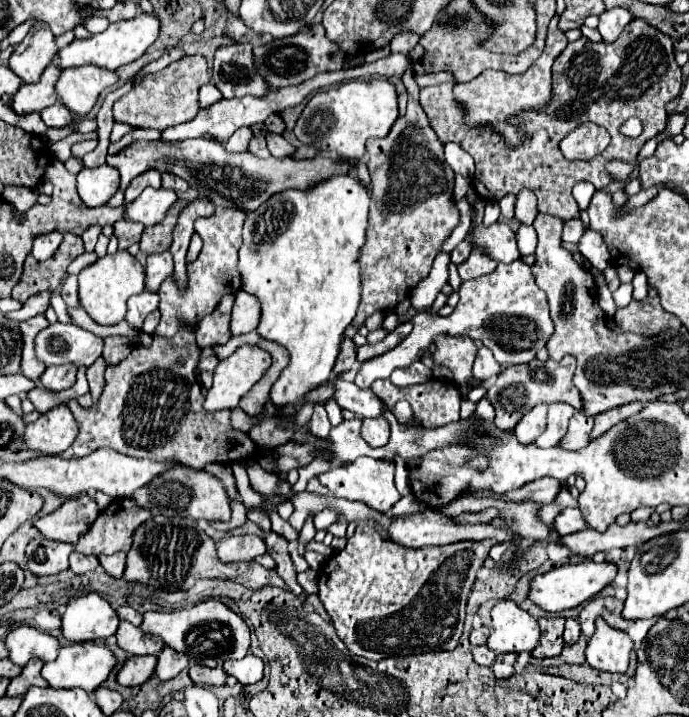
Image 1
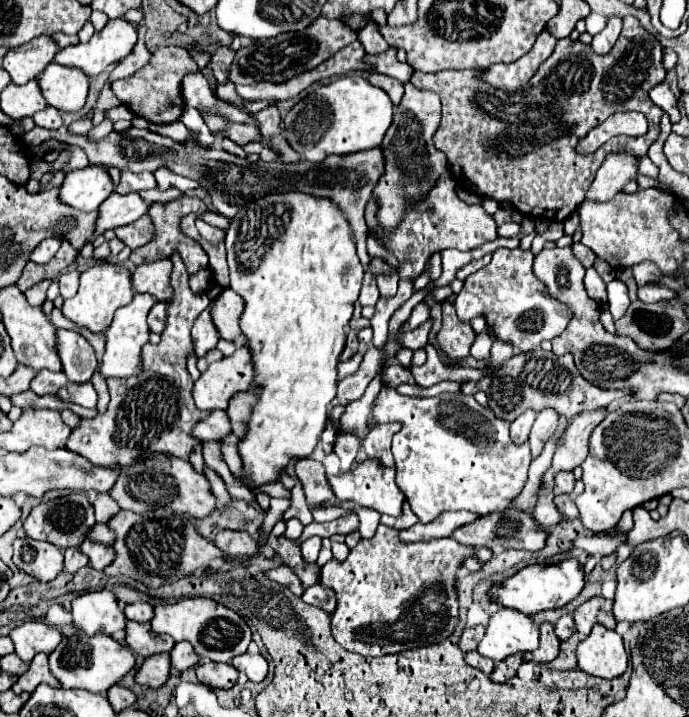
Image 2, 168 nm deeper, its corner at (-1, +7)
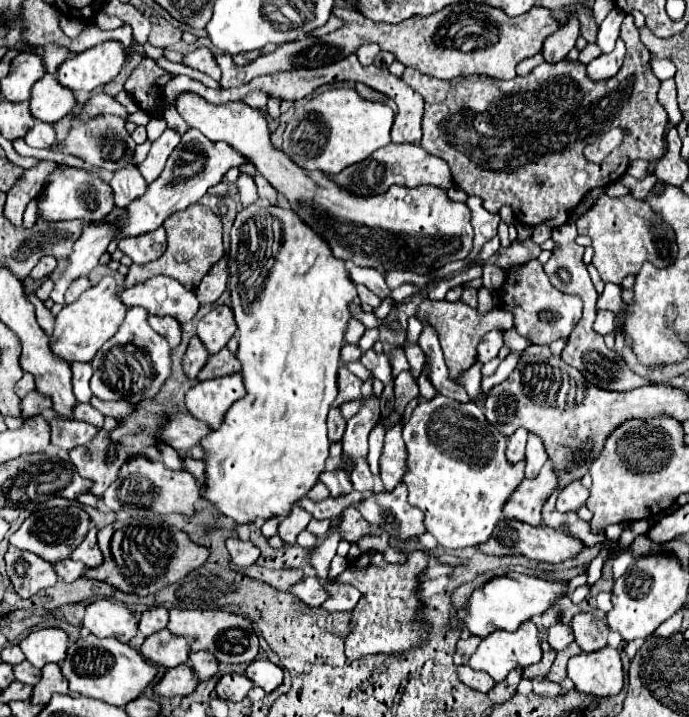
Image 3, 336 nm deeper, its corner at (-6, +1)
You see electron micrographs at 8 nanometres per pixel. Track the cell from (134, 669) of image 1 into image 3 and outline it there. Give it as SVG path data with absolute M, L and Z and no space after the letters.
M177 665L173 669L167 669L165 677L155 685L155 695L161 697L187 697L195 691L199 679L195 677L193 669L185 665Z

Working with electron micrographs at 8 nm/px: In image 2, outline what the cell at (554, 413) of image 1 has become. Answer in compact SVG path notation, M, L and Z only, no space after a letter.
M546 409L546 411L538 413L538 417L536 417L534 425L532 425L532 431L530 431L530 439L528 439L530 447L532 447L532 457L540 455L544 443L552 437L558 423L560 423L560 415L556 411Z

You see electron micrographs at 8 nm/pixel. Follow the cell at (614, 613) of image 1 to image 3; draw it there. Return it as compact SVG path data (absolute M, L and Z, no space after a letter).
M599 609L575 615L571 619L571 629L575 633L575 643L585 653L599 651L607 645L609 627L607 627L607 621L605 621L605 613L599 611Z

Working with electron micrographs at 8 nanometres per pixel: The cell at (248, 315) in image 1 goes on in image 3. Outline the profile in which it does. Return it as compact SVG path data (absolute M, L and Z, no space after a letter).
M225 305L211 309L199 321L199 327L197 327L197 335L211 355L221 351L235 331L237 331L235 317L231 313L231 307L225 307Z

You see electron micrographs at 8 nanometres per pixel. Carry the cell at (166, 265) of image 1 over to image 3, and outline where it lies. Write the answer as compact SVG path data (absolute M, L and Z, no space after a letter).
M163 275L125 289L121 293L121 301L127 307L143 307L149 315L175 317L179 323L191 321L199 309L199 301L193 291Z

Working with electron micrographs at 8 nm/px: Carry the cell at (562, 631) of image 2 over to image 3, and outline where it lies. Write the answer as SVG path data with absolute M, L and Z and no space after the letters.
M557 623L557 625L553 625L551 629L547 629L547 643L549 643L555 651L565 649L571 641L573 641L573 629L571 629L569 625Z

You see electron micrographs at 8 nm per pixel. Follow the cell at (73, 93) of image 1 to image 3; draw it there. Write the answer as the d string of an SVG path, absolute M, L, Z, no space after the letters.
M43 75L31 89L29 105L31 115L43 123L55 123L61 117L69 115L75 107L73 91L59 85L55 75Z

